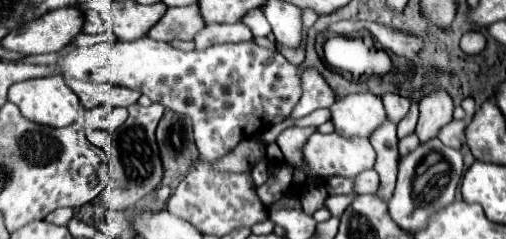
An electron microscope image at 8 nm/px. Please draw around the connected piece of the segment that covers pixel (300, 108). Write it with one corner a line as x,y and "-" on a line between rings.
305,68
301,80
303,80
303,96
295,106
295,110
291,112
291,118
303,118
317,108
329,108
335,102
335,92
331,90
331,86
317,68

